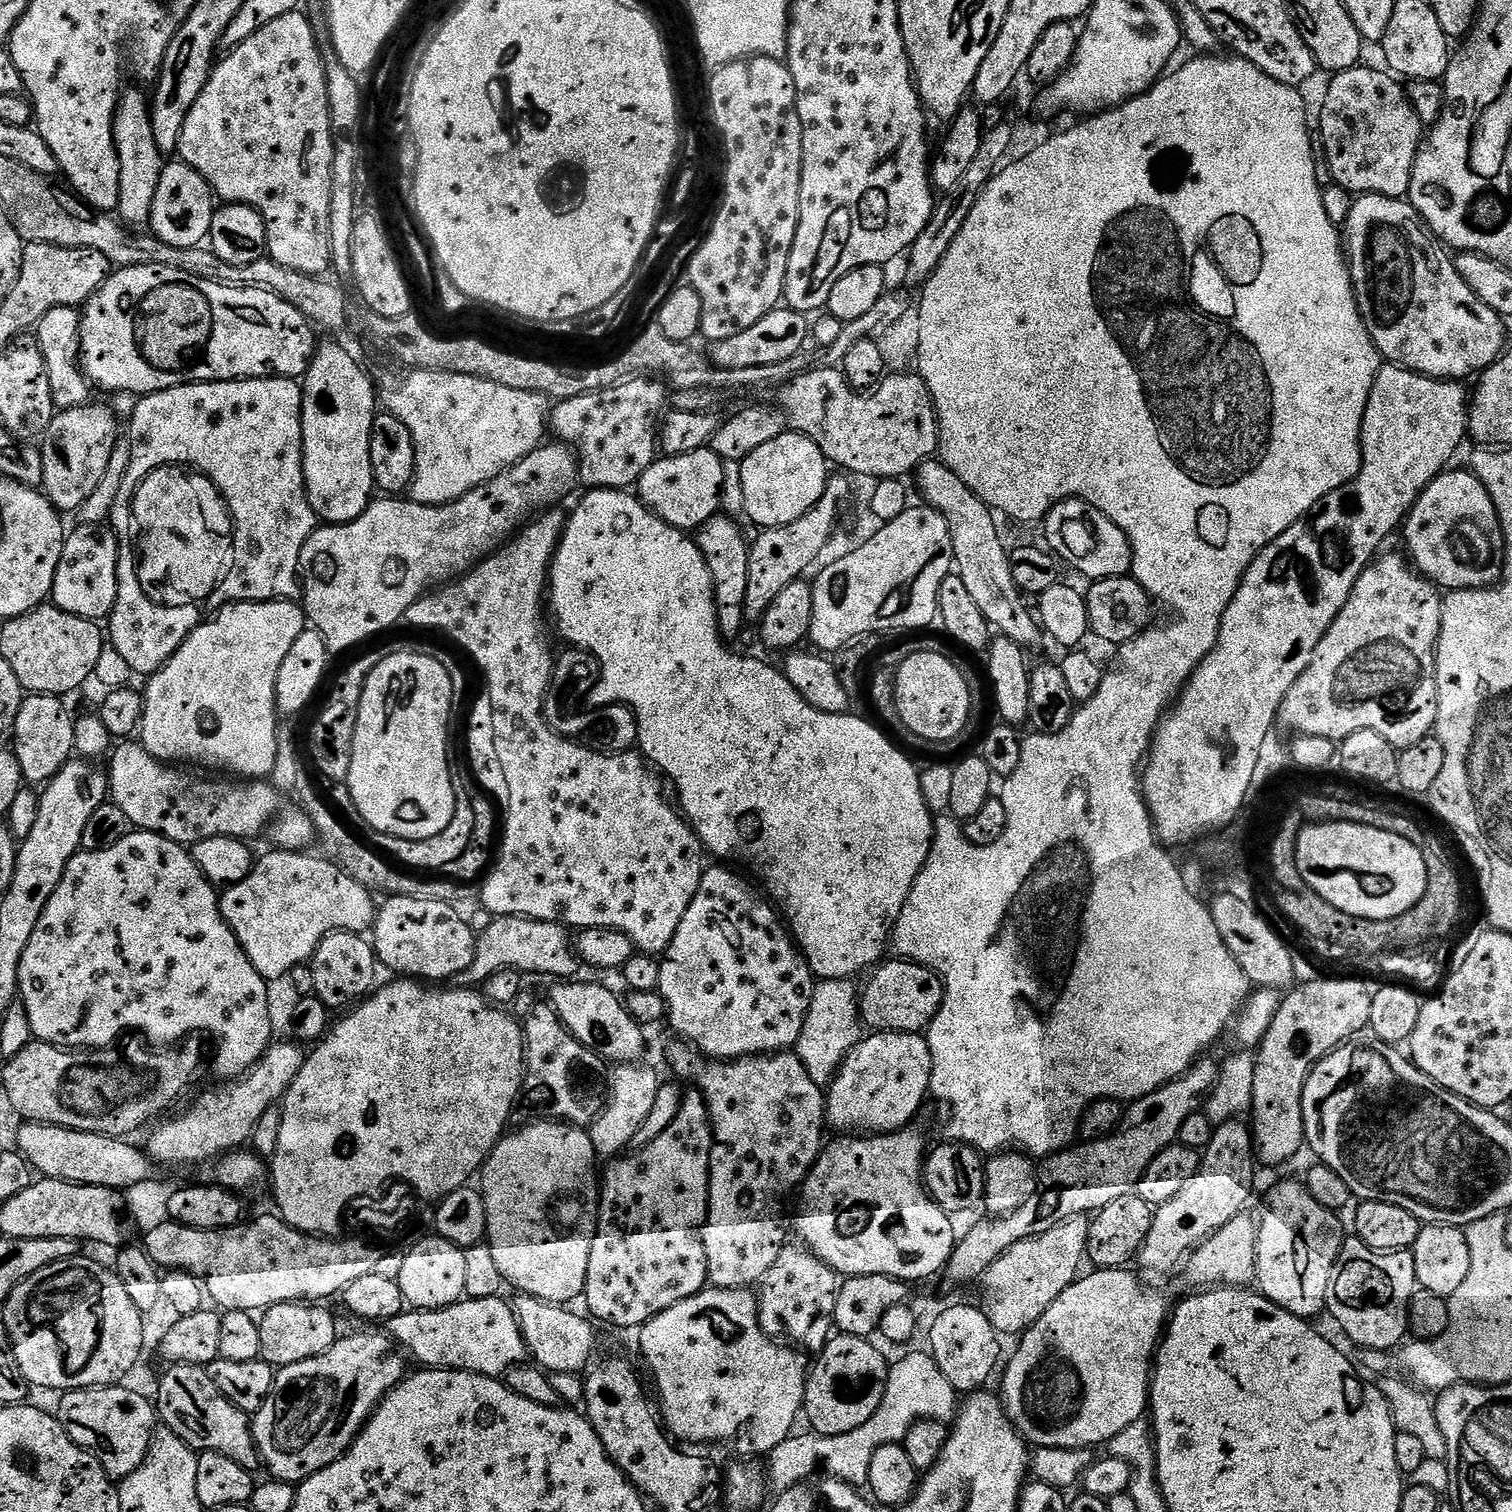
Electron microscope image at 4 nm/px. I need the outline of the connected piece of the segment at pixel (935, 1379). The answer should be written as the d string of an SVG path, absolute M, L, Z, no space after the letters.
M927 1351L912 1352L893 1363L888 1369L886 1394L882 1398L882 1406L874 1410L874 1414L858 1430L850 1430L850 1434L837 1436L818 1436L807 1434L787 1436L767 1457L766 1476L776 1487L777 1493L790 1490L795 1484L811 1481L815 1472L828 1471L829 1477L844 1480L853 1486L867 1485L870 1474L870 1458L881 1446L903 1444L906 1434L920 1420L938 1420L948 1422L957 1415L958 1393L950 1382L946 1382L946 1374L938 1370L936 1360Z

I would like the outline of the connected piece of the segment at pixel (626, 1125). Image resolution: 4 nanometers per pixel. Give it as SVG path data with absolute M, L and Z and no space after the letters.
M637 1062L622 1064L611 1069L612 1080L610 1076L606 1084L604 1109L600 1111L596 1121L590 1125L590 1135L597 1157L619 1157L631 1145L634 1134L642 1130L642 1122L646 1122L646 1114L650 1114L651 1108L654 1107L654 1098L658 1098L662 1080L642 1065L643 1063Z

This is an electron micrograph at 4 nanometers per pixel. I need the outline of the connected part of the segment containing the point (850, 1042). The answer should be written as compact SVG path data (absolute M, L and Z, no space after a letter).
M851 979L817 981L802 1034L794 1049L798 1059L806 1066L806 1074L810 1074L812 1081L823 1088L831 1083L841 1062L864 1034L857 1002L858 988L853 984Z

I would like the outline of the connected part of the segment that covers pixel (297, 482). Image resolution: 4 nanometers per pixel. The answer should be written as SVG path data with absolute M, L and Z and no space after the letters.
M264 376L260 380L212 380L209 384L183 384L182 386L174 386L170 390L162 390L161 392L155 392L149 396L141 396L136 401L136 409L134 414L130 417L126 424L126 440L130 444L130 466L126 466L126 474L122 478L122 482L118 486L118 494L111 497L110 504L112 504L112 509L109 510L107 519L112 520L126 520L126 522L132 520L132 499L136 493L136 488L141 484L145 478L147 478L150 473L156 468L166 468L169 466L187 466L195 471L204 473L209 480L212 481L215 491L220 492L224 495L223 503L226 505L226 511L232 518L232 551L230 553L230 567L225 571L221 581L216 585L215 590L212 591L210 597L210 604L213 604L213 609L219 610L221 608L228 607L230 602L284 602L289 598L295 597L298 592L298 573L300 572L300 555L302 554L302 546L310 538L310 534L316 531L318 527L318 517L316 512L310 506L308 501L308 487L304 481L304 435L302 434L302 402L304 401L304 390L303 387L295 379L289 378L287 376Z

